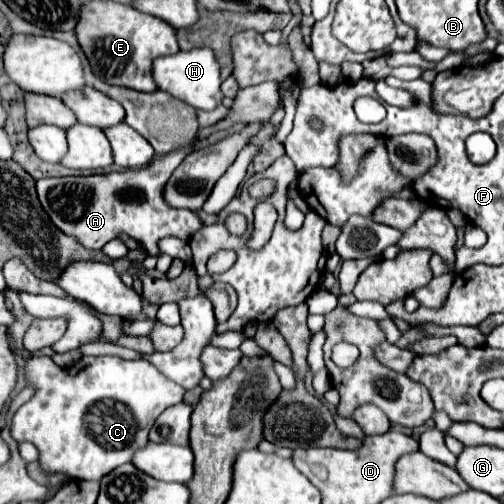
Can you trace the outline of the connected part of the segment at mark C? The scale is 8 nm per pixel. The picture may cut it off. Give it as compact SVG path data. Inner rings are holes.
M32 355L26 361L24 375L34 389L30 401L26 401L12 417L10 435L16 441L30 441L38 449L38 463L46 475L66 475L72 479L96 479L100 481L108 471L130 463L136 449L148 441L148 431L158 415L182 401L184 389L164 377L152 363L144 359L126 361L120 357L82 357L72 367L58 367L46 355Z

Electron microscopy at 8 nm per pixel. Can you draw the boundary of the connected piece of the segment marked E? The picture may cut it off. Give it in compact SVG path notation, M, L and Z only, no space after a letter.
M90 1L80 7L76 39L88 57L96 77L108 85L122 85L136 91L154 91L152 61L162 55L172 55L178 49L176 29L166 21L148 13L136 11L132 5L114 1Z

